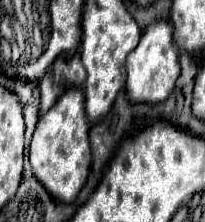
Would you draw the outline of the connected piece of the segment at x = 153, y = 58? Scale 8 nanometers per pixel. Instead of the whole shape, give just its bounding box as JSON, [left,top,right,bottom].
[126,20,180,102]

